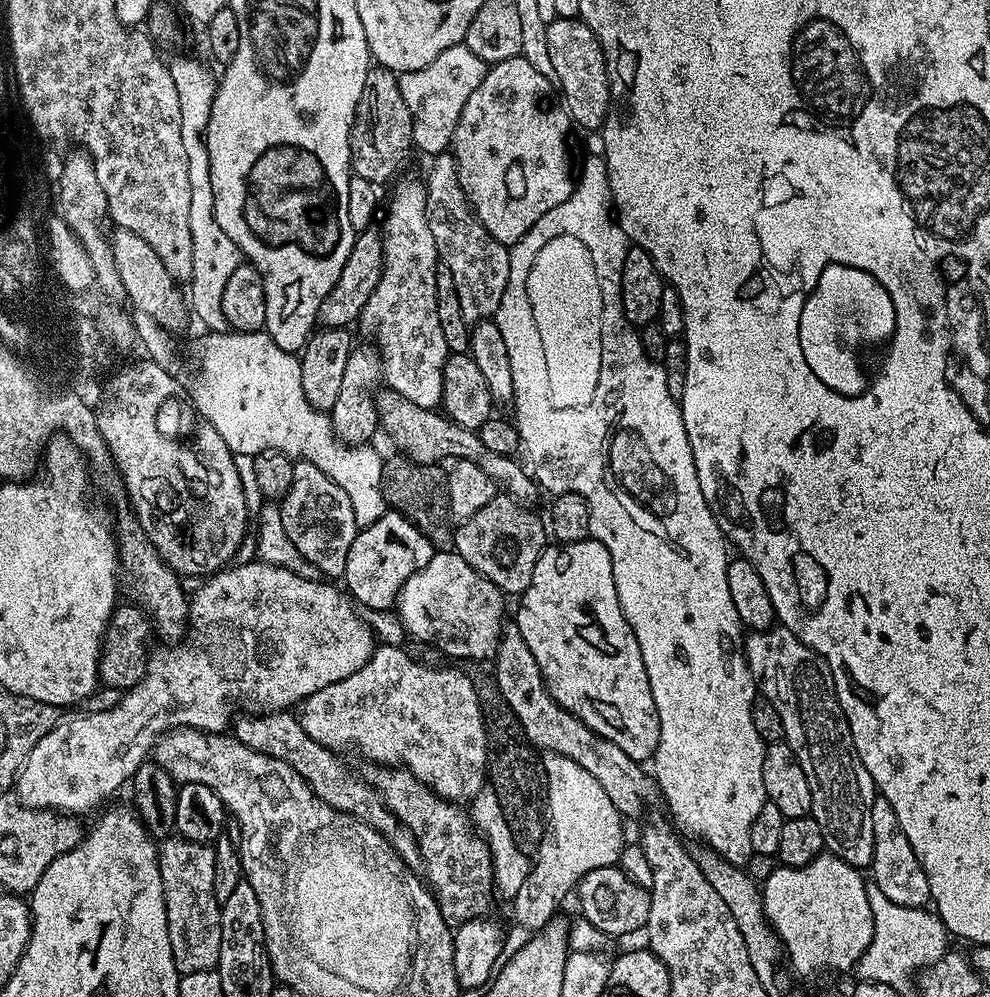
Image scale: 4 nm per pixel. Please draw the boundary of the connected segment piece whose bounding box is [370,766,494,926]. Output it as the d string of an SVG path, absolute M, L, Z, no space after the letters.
M376 766L373 767L371 783L384 805L388 807L396 819L413 834L420 847L420 862L423 875L426 877L427 887L436 897L436 905L440 907L442 918L450 926L465 924L467 920L475 916L488 916L492 908L492 896L494 897L494 885L492 882L492 852L484 837L476 831L469 813L464 812L459 803L453 802L445 797L436 795L427 784L420 783L413 772L403 767Z

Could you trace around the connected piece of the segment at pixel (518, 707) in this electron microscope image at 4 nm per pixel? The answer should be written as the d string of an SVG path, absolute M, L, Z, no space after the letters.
M514 622L504 625L500 634L500 644L494 657L494 675L498 690L518 718L526 738L537 749L545 753L557 752L570 758L590 778L594 778L597 788L606 790L606 798L614 802L621 817L636 816L652 799L657 799L658 789L655 779L644 773L645 765L639 760L630 758L622 746L614 746L610 738L602 738L590 726L586 726L574 714L565 710L548 692L548 683L544 681L538 662L534 662L534 654L530 654L530 646L526 646L526 638L518 630Z

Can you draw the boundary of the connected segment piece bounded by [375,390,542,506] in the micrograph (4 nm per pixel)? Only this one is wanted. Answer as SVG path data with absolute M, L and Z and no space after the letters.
M380 390L375 393L376 413L380 415L379 427L384 428L390 435L396 436L396 444L404 456L416 464L439 465L449 456L452 462L458 460L469 460L476 464L485 474L491 478L501 489L506 490L517 503L532 506L539 496L542 496L542 489L536 482L536 477L523 463L519 464L515 455L506 452L495 452L486 450L482 446L482 438L479 431L471 428L463 428L452 423L447 416L436 410L429 410L422 406L414 406L397 392L391 390Z

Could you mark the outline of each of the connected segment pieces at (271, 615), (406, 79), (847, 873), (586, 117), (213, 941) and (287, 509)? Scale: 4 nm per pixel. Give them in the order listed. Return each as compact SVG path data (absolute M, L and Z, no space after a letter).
M253 562L249 564L237 563L235 566L225 567L223 570L205 579L201 584L204 585L196 593L194 591L191 593L188 606L190 632L192 628L193 636L192 645L189 648L164 648L157 656L155 653L149 659L148 669L144 671L144 676L140 679L140 683L123 693L118 706L114 706L110 710L102 710L101 712L88 710L85 716L72 716L69 720L68 717L61 719L60 723L56 724L38 741L34 746L34 750L30 750L30 754L20 770L20 775L14 781L14 792L21 804L25 804L28 808L47 808L61 814L88 812L99 800L104 799L108 795L114 795L123 784L125 787L131 781L132 775L149 759L157 737L165 732L174 728L196 728L204 732L227 733L234 720L232 707L235 706L236 700L245 700L246 703L253 704L256 707L253 709L259 710L261 713L282 712L299 705L310 694L314 694L334 682L342 682L342 678L350 678L350 674L354 674L354 670L362 670L362 666L366 666L366 662L372 656L374 651L372 629L364 623L361 613L354 607L353 601L339 587L336 589L332 585L335 583L325 582L320 578L302 577L298 573L294 573L282 566Z
M462 43L442 50L442 54L422 70L399 73L402 98L406 98L412 115L412 142L417 153L425 152L425 157L431 158L449 151L458 118L462 118L462 106L466 106L466 98L478 90L485 71L484 60Z
M822 854L801 868L776 869L762 880L764 913L778 938L784 943L787 963L797 977L808 976L811 972L824 972L827 968L837 968L844 972L855 969L856 961L862 958L874 936L874 918L870 910L868 884L862 877L861 869L848 864L842 858Z
M557 19L546 30L546 47L550 49L550 63L554 65L555 83L564 91L562 104L571 123L580 128L603 129L604 119L612 103L612 85L608 83L608 64L598 38L583 20Z
M168 838L163 841L163 856L160 862L160 873L162 874L162 890L164 891L164 901L166 902L166 926L170 934L170 950L174 954L174 966L181 976L186 974L198 974L199 972L213 971L218 962L218 954L222 950L222 922L220 921L221 903L214 896L214 864L215 864L215 847L212 844L199 844L181 839L180 844L175 844L175 839Z
M297 459L292 469L294 478L290 482L290 490L278 504L286 534L290 536L299 553L304 555L320 574L328 578L343 577L346 554L350 554L350 546L358 531L354 506L350 506L346 490L342 490L338 482L322 474L322 470L314 466L314 462Z

